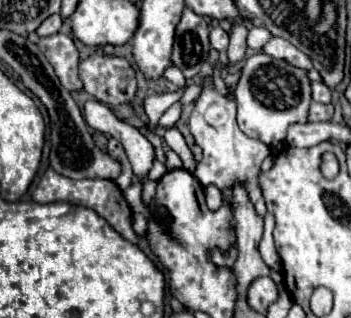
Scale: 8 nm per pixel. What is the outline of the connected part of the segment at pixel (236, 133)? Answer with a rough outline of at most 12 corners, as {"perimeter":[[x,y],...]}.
{"perimeter":[[204,82],[190,132],[204,150],[194,176],[242,184],[266,216],[256,174],[270,148],[236,124],[236,104]]}

